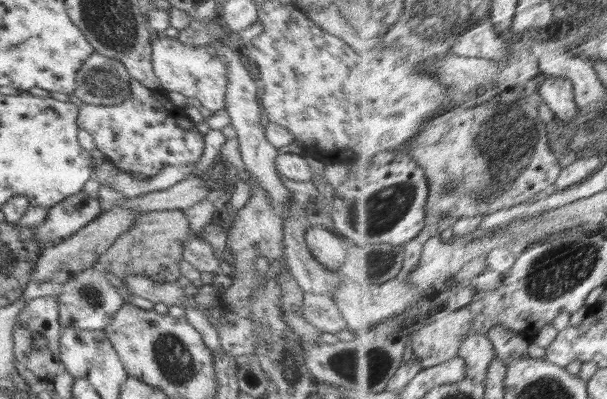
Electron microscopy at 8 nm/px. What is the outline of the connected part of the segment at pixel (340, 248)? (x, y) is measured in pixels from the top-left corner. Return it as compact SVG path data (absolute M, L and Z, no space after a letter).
M314 225L306 230L305 242L316 261L320 261L330 271L340 270L340 267L346 264L347 247L345 240L338 234Z

